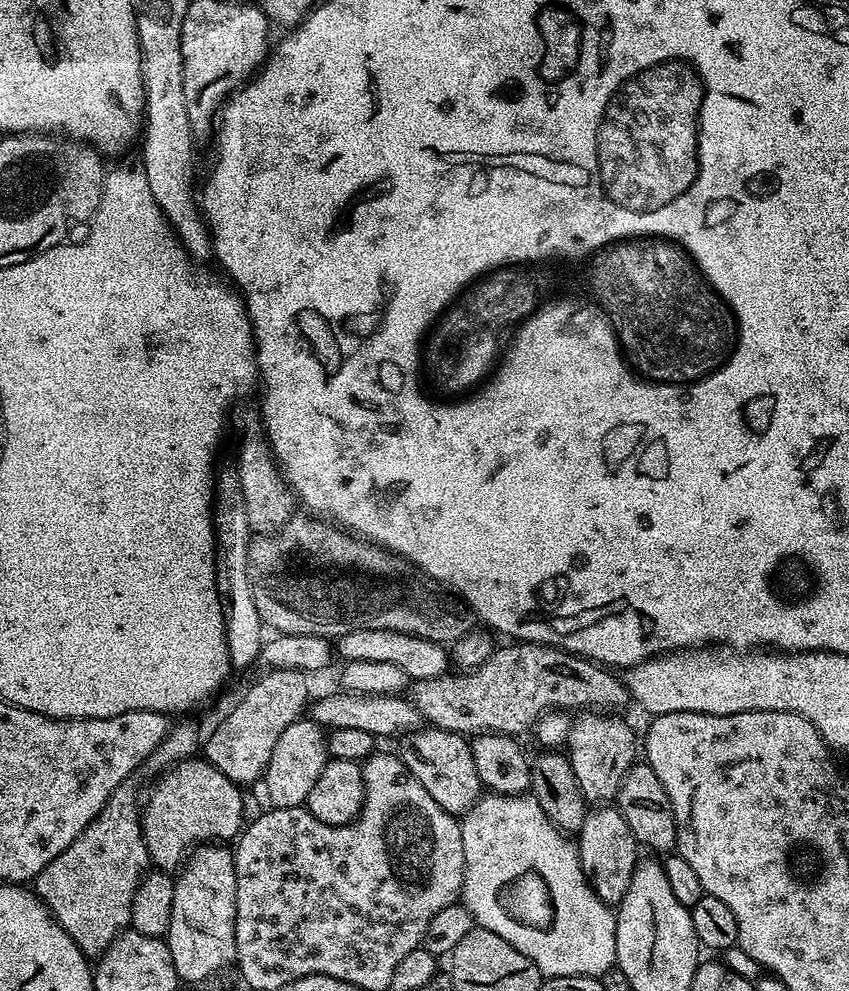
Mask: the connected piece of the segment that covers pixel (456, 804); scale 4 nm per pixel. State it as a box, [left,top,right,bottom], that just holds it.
[398,726,482,817]

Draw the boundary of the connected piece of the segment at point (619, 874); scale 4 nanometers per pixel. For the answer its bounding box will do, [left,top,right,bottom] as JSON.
[578,806,638,906]

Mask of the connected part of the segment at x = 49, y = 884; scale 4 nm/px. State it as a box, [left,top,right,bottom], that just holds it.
[36,721,202,957]

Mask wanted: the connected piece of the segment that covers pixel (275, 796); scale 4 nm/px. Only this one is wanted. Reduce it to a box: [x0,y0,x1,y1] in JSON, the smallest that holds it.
[262,718,328,809]

